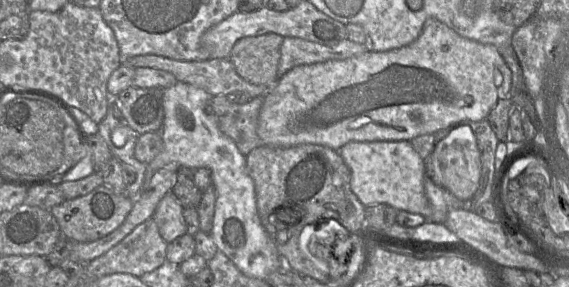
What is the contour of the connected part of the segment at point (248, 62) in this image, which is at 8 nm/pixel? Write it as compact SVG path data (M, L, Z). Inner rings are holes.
M276 33L243 37L233 46L229 56L237 73L246 81L275 85L283 37Z

